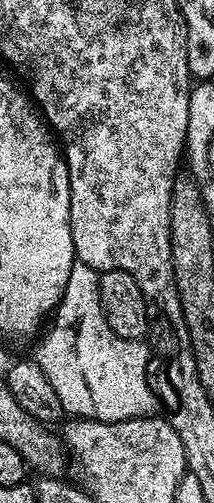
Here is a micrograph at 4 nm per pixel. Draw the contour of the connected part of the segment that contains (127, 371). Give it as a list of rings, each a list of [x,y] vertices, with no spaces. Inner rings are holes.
[[[73,265],[61,303],[52,315],[51,325],[44,331],[45,339],[37,346],[35,361],[49,379],[66,415],[73,418],[90,418],[96,422],[118,422],[156,415],[159,410],[159,399],[149,387],[150,347],[144,341],[120,338],[115,336],[115,332],[111,332],[101,311],[100,283],[98,271],[90,266]]]

